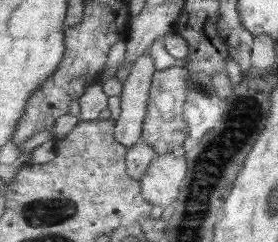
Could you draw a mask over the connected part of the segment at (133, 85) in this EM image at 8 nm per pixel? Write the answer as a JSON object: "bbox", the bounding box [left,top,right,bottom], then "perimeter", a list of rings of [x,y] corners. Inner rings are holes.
{"bbox":[114,50,157,147],"perimeter":[[[149,50],[130,69],[124,81],[121,99],[121,114],[114,131],[119,143],[133,147],[141,138],[148,112],[152,79],[157,71],[155,60]]]}

